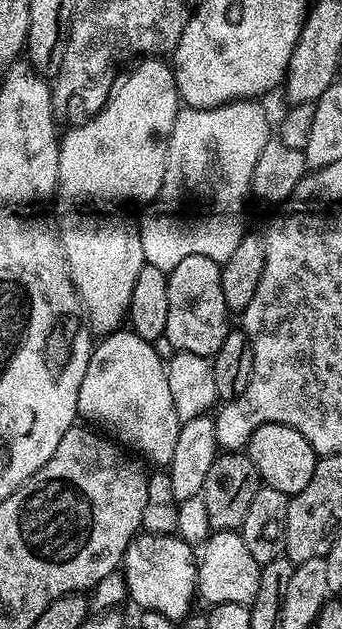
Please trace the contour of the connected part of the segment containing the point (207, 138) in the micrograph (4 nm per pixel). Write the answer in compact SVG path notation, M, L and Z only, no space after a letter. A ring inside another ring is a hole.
M234 99L223 105L216 105L212 109L193 109L190 107L180 108L179 114L175 116L175 122L171 128L171 133L167 137L167 166L165 167L165 177L159 188L159 193L155 201L148 204L148 209L143 217L142 223L139 223L139 238L142 241L142 253L144 262L153 265L163 272L170 272L177 263L193 254L203 254L207 258L213 259L220 265L229 257L233 249L237 247L245 235L245 229L240 224L240 219L235 216L239 211L239 204L251 193L251 176L253 167L257 167L257 155L261 155L261 147L265 140L263 134L263 109L259 106L260 102L255 99ZM191 208L200 209L201 216L191 215Z

